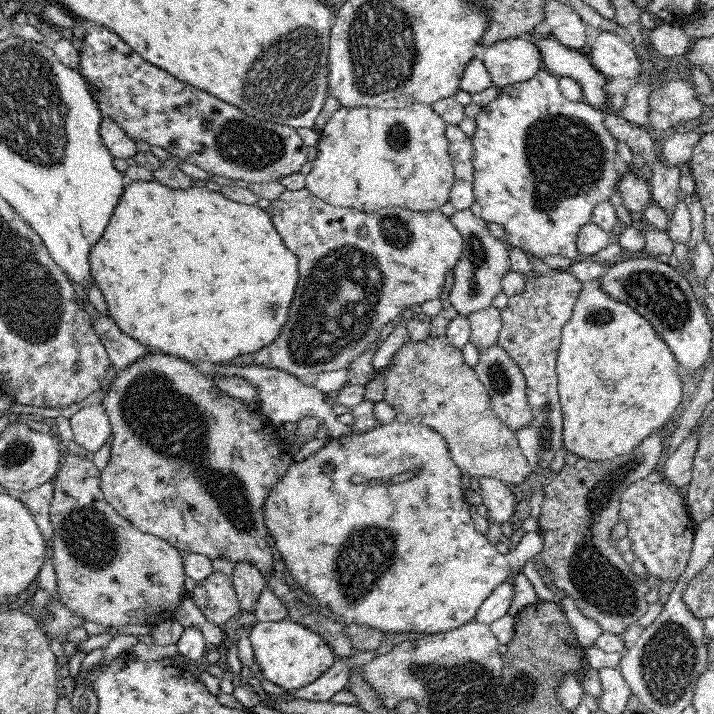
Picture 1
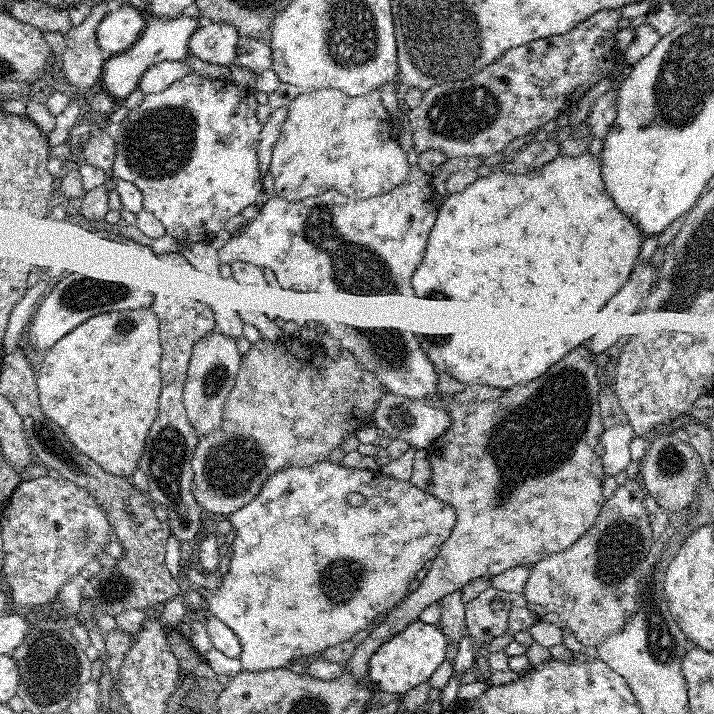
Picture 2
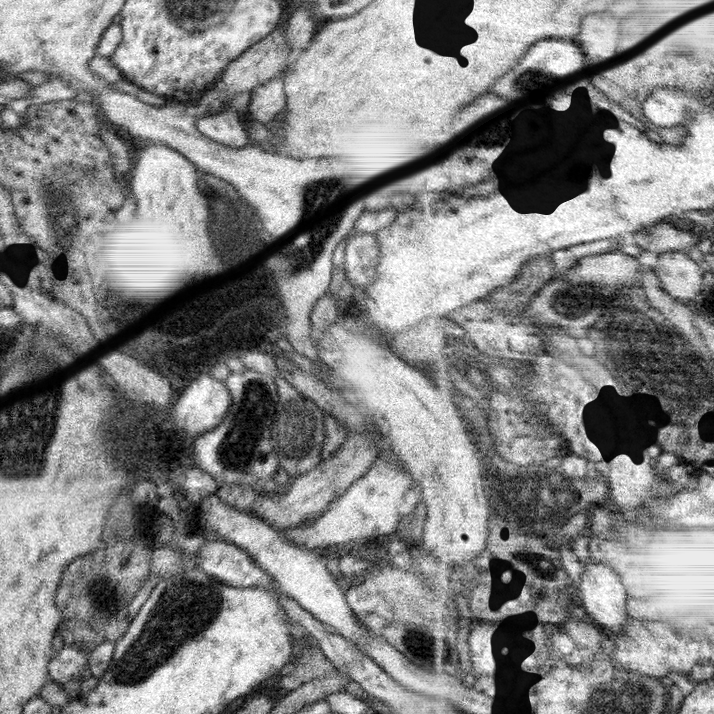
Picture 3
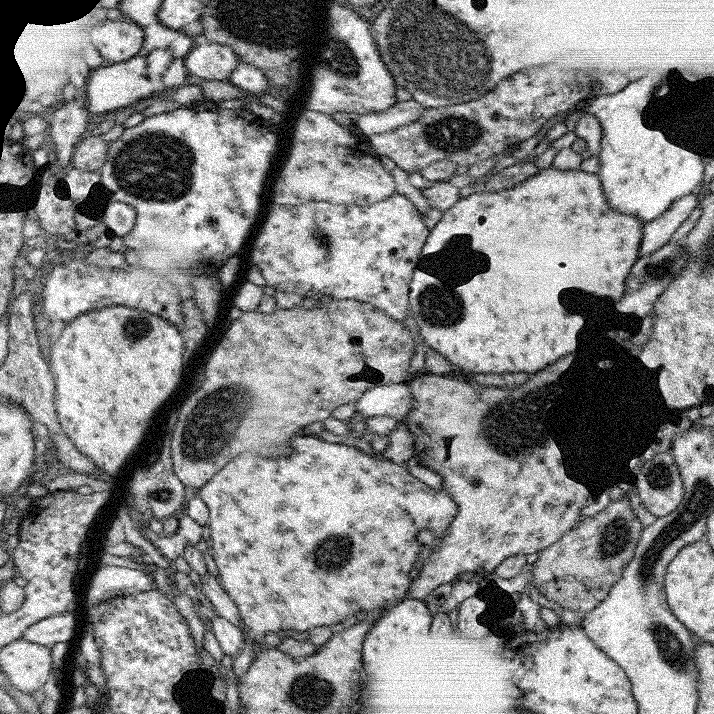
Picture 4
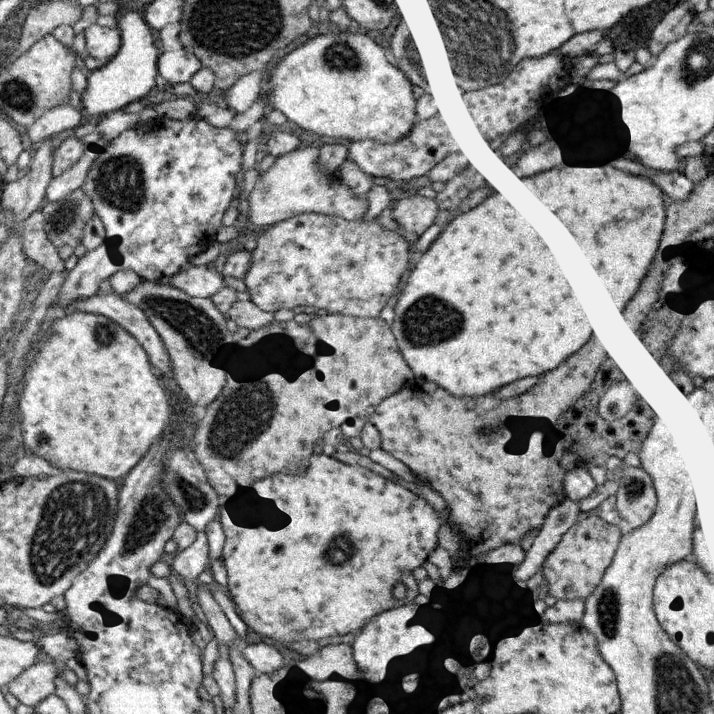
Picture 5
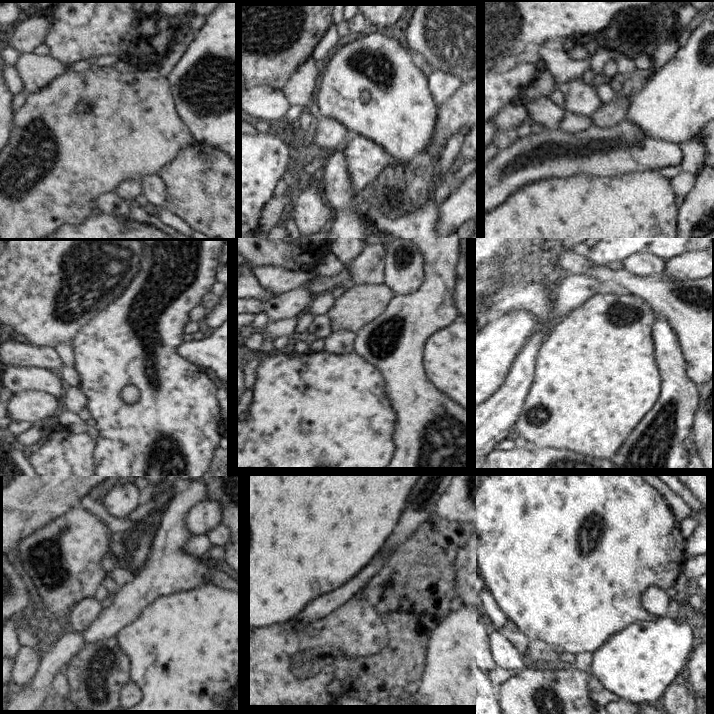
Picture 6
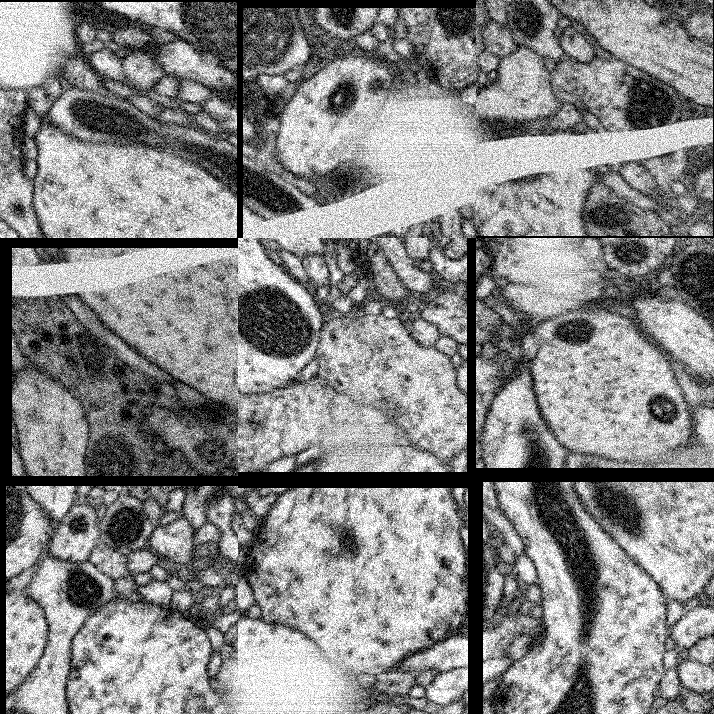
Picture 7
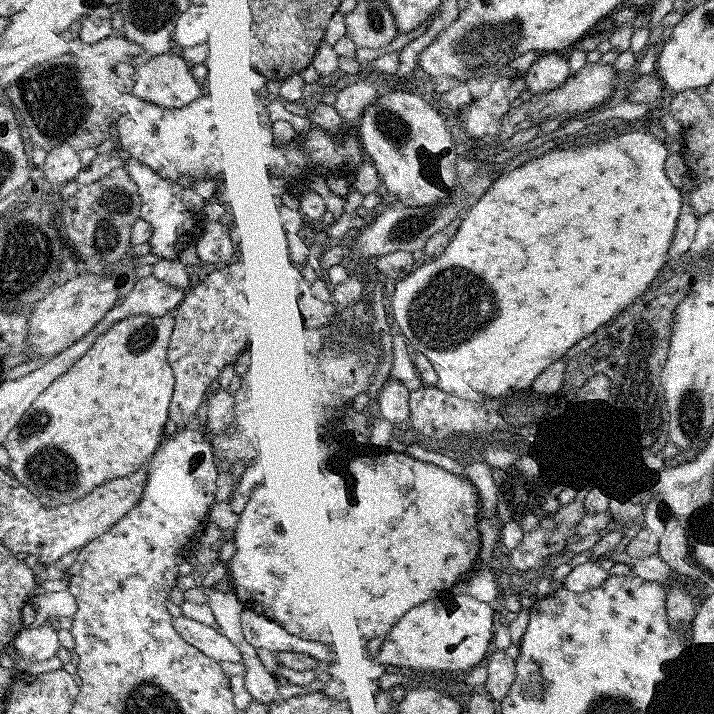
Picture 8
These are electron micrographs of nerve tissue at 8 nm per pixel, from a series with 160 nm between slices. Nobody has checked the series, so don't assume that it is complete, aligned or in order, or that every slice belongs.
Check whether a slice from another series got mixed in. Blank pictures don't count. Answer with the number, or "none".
3

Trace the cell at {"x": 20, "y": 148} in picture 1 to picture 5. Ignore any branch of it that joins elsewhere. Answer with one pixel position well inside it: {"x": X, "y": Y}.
{"x": 676, "y": 101}

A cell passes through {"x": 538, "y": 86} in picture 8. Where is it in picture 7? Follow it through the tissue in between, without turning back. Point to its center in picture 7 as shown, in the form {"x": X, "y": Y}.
{"x": 142, "y": 70}

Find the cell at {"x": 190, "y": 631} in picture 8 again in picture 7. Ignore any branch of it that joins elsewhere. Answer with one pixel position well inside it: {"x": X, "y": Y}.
{"x": 447, "y": 687}

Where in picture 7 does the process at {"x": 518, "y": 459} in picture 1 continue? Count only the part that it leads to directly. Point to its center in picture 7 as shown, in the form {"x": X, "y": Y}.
{"x": 372, "y": 361}

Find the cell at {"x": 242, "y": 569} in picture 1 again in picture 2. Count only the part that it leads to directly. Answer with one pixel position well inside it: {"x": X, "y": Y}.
{"x": 453, "y": 622}

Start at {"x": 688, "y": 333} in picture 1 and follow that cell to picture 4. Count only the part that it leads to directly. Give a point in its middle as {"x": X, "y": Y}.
{"x": 76, "y": 286}

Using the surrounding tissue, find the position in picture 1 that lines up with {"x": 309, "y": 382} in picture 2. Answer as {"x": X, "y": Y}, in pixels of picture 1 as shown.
{"x": 399, "y": 356}

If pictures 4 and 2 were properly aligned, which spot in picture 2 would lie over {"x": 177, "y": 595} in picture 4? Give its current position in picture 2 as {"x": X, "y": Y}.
{"x": 190, "y": 615}

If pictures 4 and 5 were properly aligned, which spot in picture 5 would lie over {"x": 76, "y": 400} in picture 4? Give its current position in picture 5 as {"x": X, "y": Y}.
{"x": 39, "y": 392}

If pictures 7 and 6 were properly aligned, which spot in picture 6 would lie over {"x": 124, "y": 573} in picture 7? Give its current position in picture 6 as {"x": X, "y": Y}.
{"x": 353, "y": 313}

